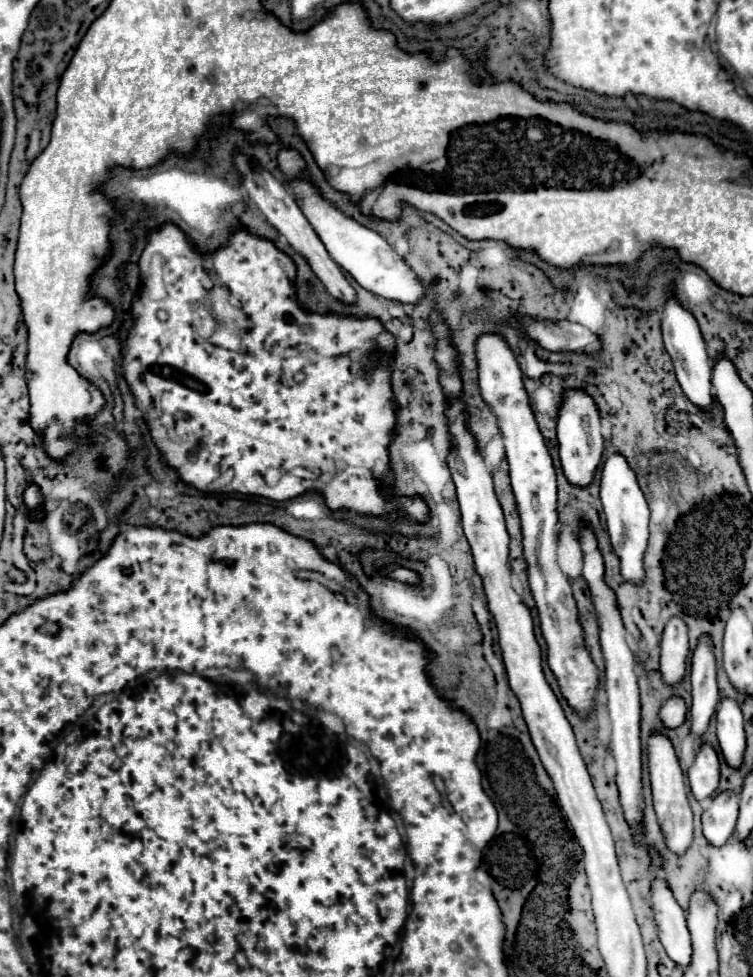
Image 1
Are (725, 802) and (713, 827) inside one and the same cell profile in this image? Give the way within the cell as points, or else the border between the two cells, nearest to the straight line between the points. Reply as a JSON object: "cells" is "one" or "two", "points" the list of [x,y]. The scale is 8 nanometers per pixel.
{"cells":"one","points":[[719,817]]}

